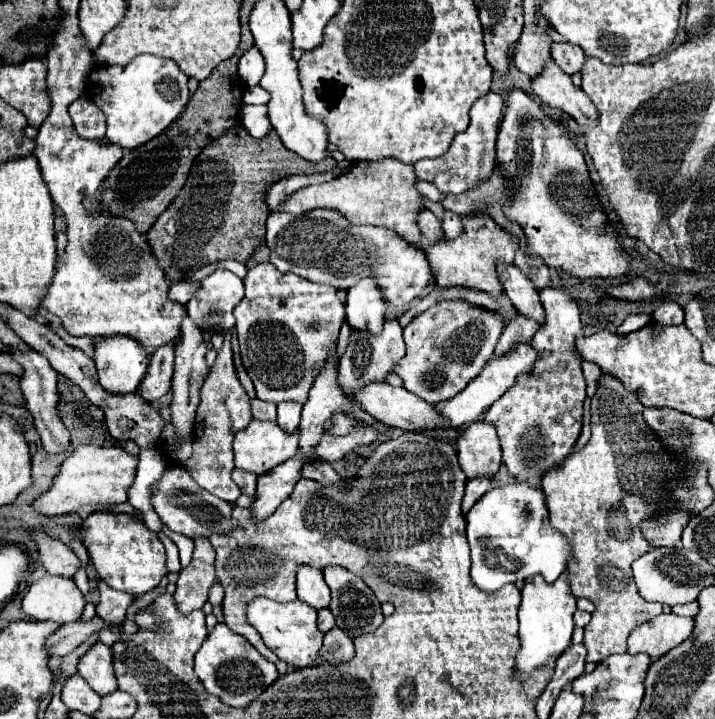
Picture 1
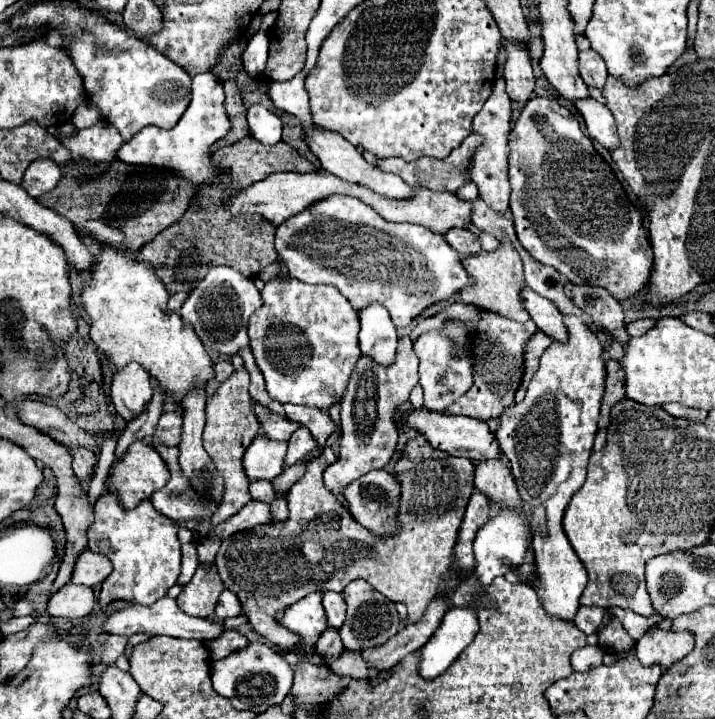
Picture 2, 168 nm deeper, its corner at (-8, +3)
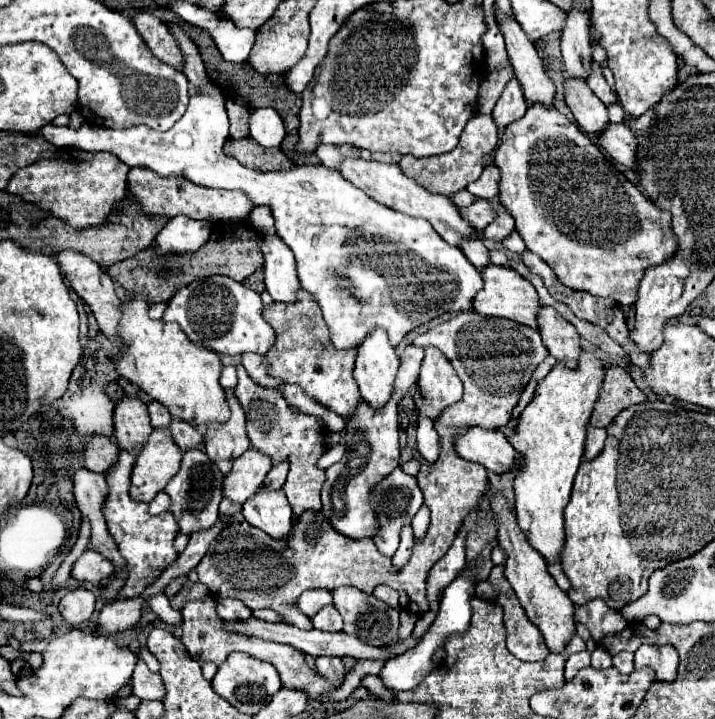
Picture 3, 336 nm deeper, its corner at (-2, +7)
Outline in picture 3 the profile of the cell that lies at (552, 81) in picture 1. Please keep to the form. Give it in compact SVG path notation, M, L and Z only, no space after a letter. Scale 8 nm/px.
M610 124L600 136L598 144L620 164L636 170L636 138L630 126Z

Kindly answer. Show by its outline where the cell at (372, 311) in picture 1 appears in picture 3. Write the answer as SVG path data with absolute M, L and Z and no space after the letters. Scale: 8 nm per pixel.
M382 328L372 330L358 348L354 380L360 396L372 408L382 408L394 392L394 378L400 360Z

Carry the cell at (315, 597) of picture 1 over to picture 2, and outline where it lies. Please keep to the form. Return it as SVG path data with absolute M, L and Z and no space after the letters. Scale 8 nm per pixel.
M322 592L322 606L328 616L328 626L340 628L346 618L346 602L338 592Z

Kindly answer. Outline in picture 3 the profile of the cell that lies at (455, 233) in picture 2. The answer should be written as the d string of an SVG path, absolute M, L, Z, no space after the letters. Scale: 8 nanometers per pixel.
M464 240L464 242L460 244L460 248L462 248L462 252L466 254L466 258L468 258L478 270L490 266L490 252L488 252L488 248L486 248L480 240Z

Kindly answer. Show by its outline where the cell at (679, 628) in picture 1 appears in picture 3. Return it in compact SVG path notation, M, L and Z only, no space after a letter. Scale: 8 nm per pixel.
M642 644L634 652L634 668L650 666L656 672L658 682L672 682L678 668L678 652L674 646L648 646Z

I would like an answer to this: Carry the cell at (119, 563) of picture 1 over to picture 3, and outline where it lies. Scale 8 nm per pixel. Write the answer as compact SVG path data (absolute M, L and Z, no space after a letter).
M120 450L118 464L106 472L106 482L110 488L110 494L108 494L106 504L104 504L104 518L108 524L110 536L116 540L120 554L128 562L128 576L126 576L124 588L120 590L120 598L140 596L144 592L144 588L148 588L178 558L178 554L172 546L174 538L178 536L178 524L172 518L172 514L166 512L166 514L150 516L148 504L146 502L134 502L128 494L130 470L134 468L134 462L136 462L136 456L132 452Z

